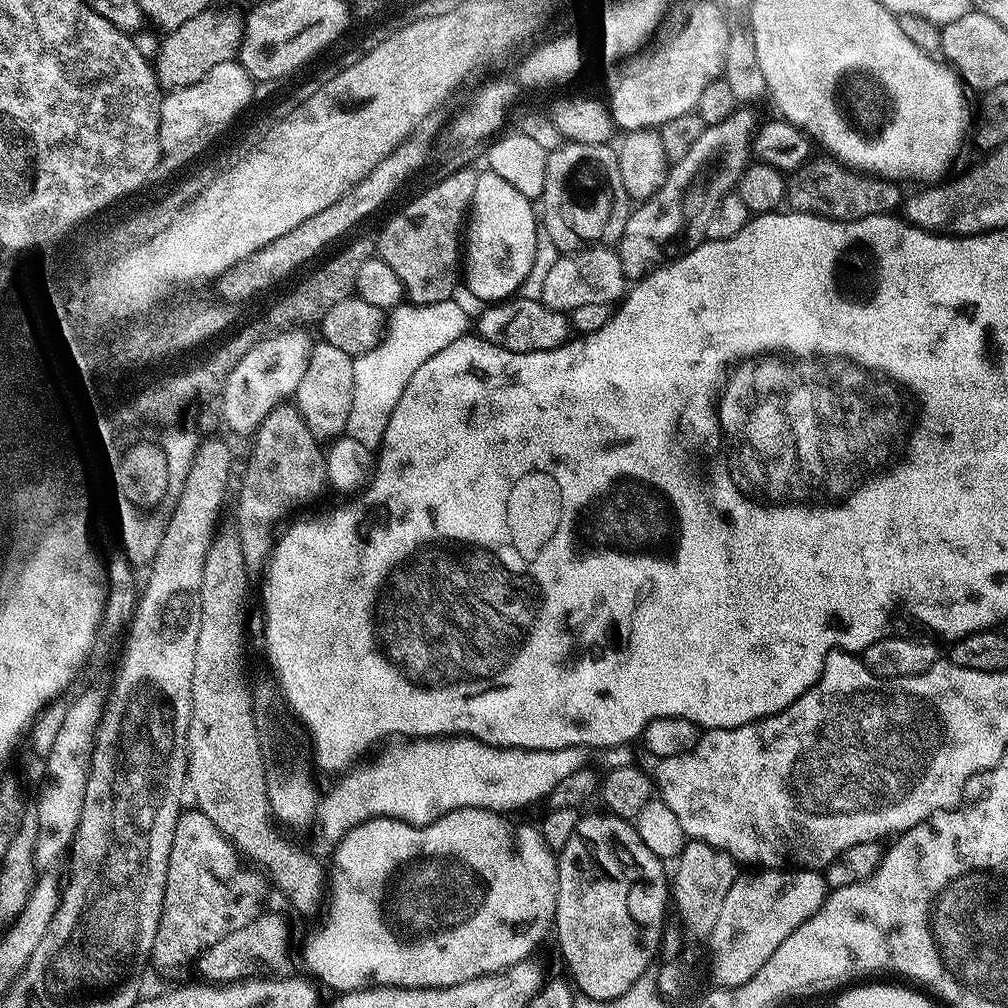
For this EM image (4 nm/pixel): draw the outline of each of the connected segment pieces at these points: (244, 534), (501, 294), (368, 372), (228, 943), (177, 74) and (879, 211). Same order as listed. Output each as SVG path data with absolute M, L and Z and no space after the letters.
M280 403L276 408L270 410L266 419L261 422L260 427L254 433L254 440L256 440L256 449L252 452L252 457L248 460L248 473L244 476L244 485L240 488L240 501L237 502L236 508L236 524L234 524L234 531L239 534L240 541L242 542L242 554L246 558L246 562L248 563L249 569L256 570L256 567L263 565L265 561L269 559L270 553L274 548L274 534L272 538L272 531L276 528L276 523L279 520L284 520L288 516L288 511L291 510L292 507L295 506L299 500L316 500L320 495L323 494L324 488L327 489L329 487L328 482L328 461L326 459L325 449L322 447L320 449L320 444L316 441L316 436L314 433L308 429L308 424L303 420L300 415L302 415L301 409L296 406L291 406L292 408L287 408L287 403Z
M490 170L481 171L476 178L470 215L466 220L466 239L462 244L462 280L467 291L485 302L503 302L513 297L524 287L524 280L538 264L536 232L538 236L538 212L533 201L518 194L518 190L514 190L506 178L498 178L498 174Z
M451 298L433 304L402 302L391 309L380 345L352 360L354 386L346 408L346 434L354 438L354 442L362 442L362 446L379 449L404 387L414 378L414 370L418 370L426 358L434 358L438 350L446 350L450 342L462 338L469 328L470 319Z
M265 910L260 913L250 926L242 926L234 934L226 934L222 942L214 942L207 952L200 956L198 969L201 977L207 978L213 984L230 984L239 982L257 974L271 974L273 977L293 975L292 952L288 943L292 940L292 932L288 929L288 920L276 912Z
M213 6L204 12L194 14L190 22L182 22L173 32L167 33L159 41L158 51L154 57L156 80L161 89L171 90L185 88L198 78L202 78L214 66L222 66L222 62L236 60L240 43L243 42L245 17L232 8Z
M832 158L823 159L813 159L787 181L786 200L795 211L826 216L829 220L861 220L892 214L901 207L899 183L861 174Z

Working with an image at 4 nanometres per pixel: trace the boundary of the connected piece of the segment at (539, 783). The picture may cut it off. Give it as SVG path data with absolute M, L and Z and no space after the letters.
M462 735L416 738L411 742L397 744L400 745L397 748L386 749L377 760L353 767L343 777L345 780L341 784L334 785L326 792L318 809L320 833L316 836L317 853L324 852L327 848L328 851L335 849L352 828L367 820L375 820L378 816L401 820L410 826L419 826L433 824L438 817L459 808L485 808L491 812L513 814L512 812L518 811L519 808L530 807L535 800L543 801L552 793L554 786L562 782L562 778L570 778L570 774L582 770L589 763L589 753L584 748L562 750L495 748L483 744L481 740L476 740L472 736Z

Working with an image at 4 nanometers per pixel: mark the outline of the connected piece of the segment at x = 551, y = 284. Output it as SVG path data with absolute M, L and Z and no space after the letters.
M597 246L594 248L583 248L580 252L571 254L560 254L555 257L557 260L549 263L548 273L545 282L542 283L542 290L539 299L547 308L553 312L571 314L578 306L587 306L594 302L615 305L625 295L626 277L620 262L620 253L612 246Z

